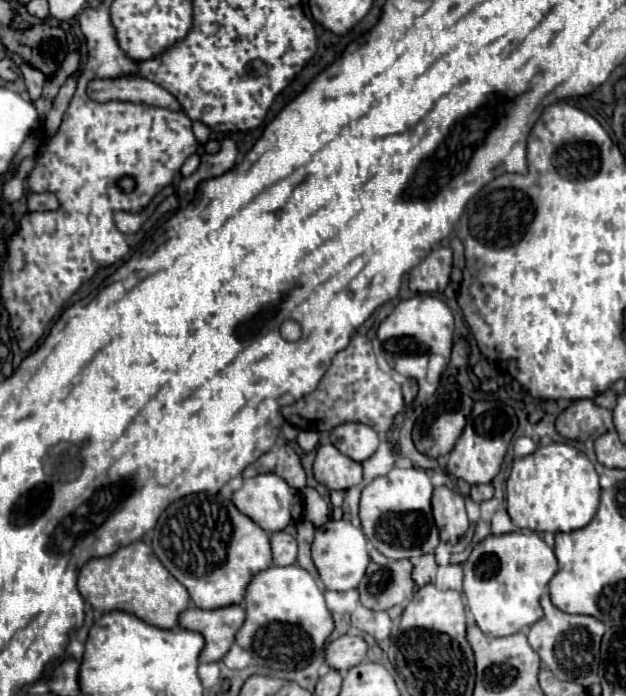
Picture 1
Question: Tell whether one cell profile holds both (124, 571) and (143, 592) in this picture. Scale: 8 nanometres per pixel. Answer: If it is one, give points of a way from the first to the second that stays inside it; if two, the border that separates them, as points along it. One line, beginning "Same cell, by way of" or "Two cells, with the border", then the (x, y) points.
Same cell, by way of (126, 585), (140, 587)

